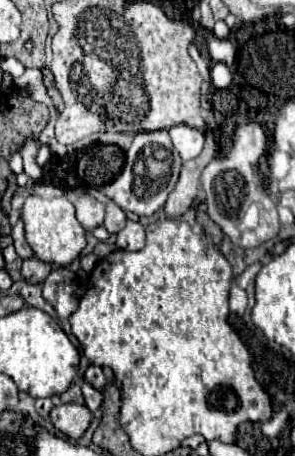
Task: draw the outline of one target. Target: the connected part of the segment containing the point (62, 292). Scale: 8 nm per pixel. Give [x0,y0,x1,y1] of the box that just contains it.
[42,269,78,319]

